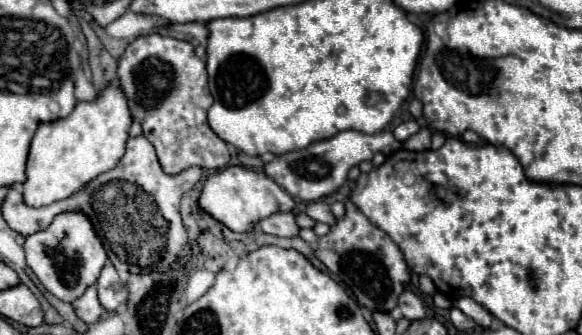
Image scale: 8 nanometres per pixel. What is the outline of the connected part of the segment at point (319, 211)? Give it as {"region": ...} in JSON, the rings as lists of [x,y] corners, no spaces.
{"region":[[[322,201],[310,203],[306,213],[308,213],[312,219],[316,219],[318,223],[326,223],[326,225],[336,223],[336,217],[334,217],[334,215],[332,215],[332,211],[330,211],[330,205],[326,205],[326,203],[322,203]]]}

